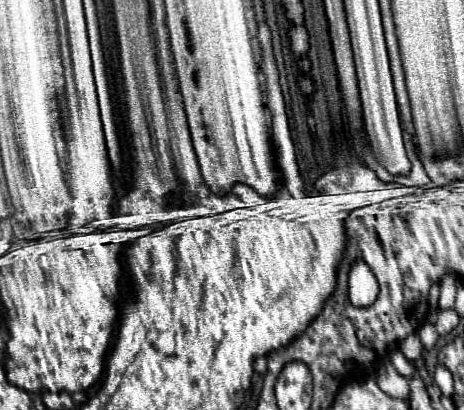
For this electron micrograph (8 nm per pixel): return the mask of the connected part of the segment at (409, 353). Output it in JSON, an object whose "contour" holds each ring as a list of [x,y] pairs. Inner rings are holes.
{"contour":[[[416,334],[406,336],[406,338],[398,344],[398,348],[404,352],[404,356],[408,358],[408,362],[414,362],[414,360],[422,354],[422,342],[420,342],[420,338],[418,338]]]}

